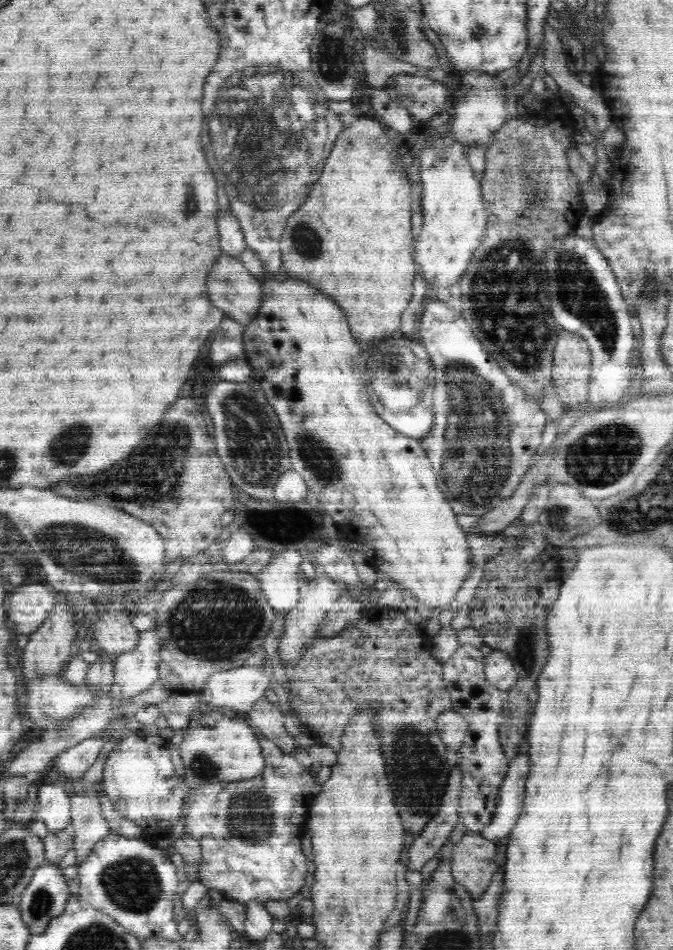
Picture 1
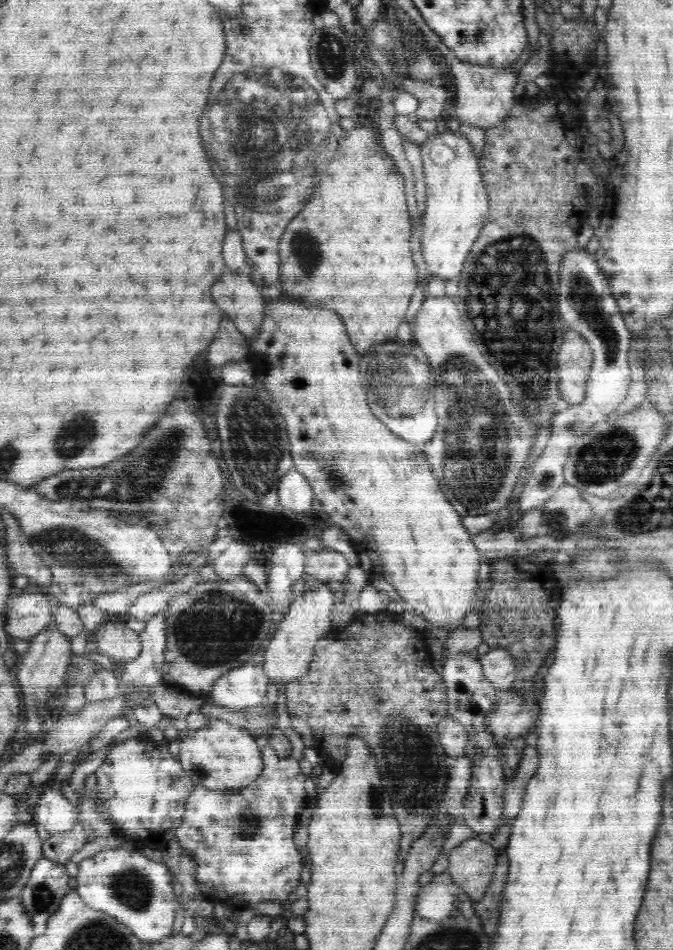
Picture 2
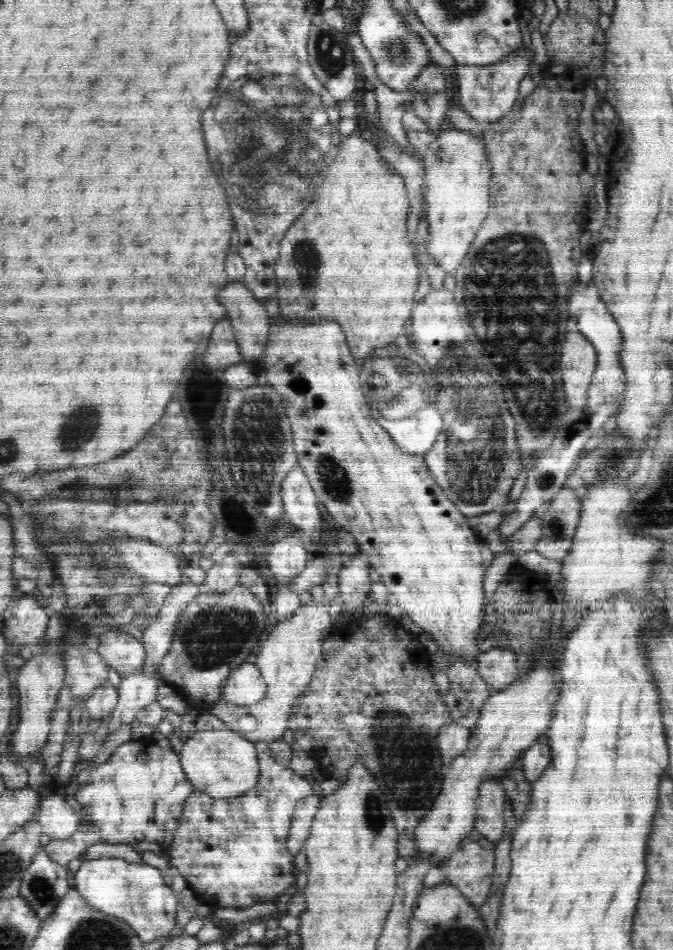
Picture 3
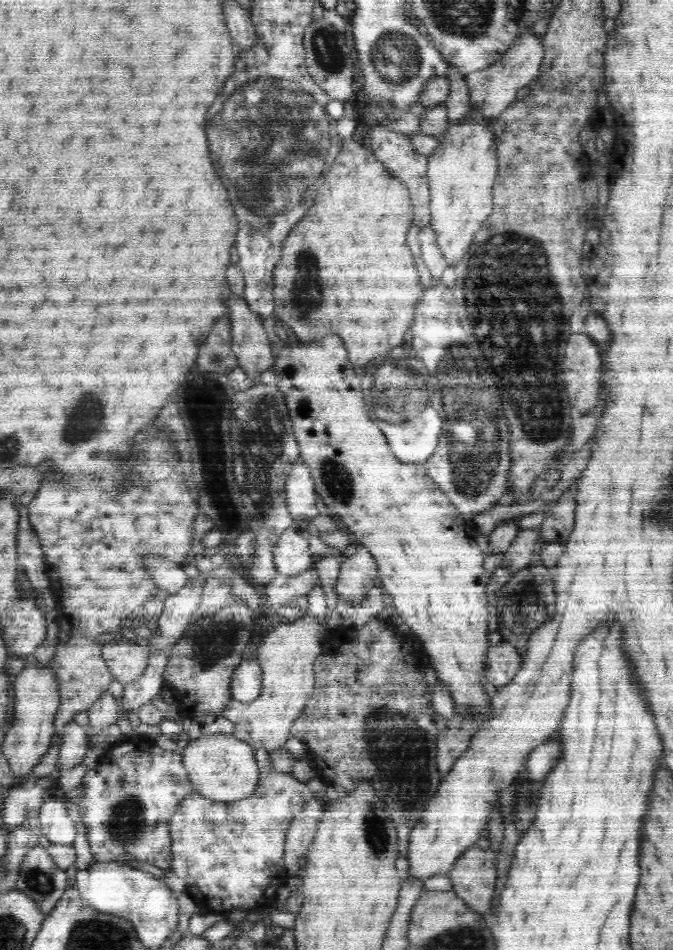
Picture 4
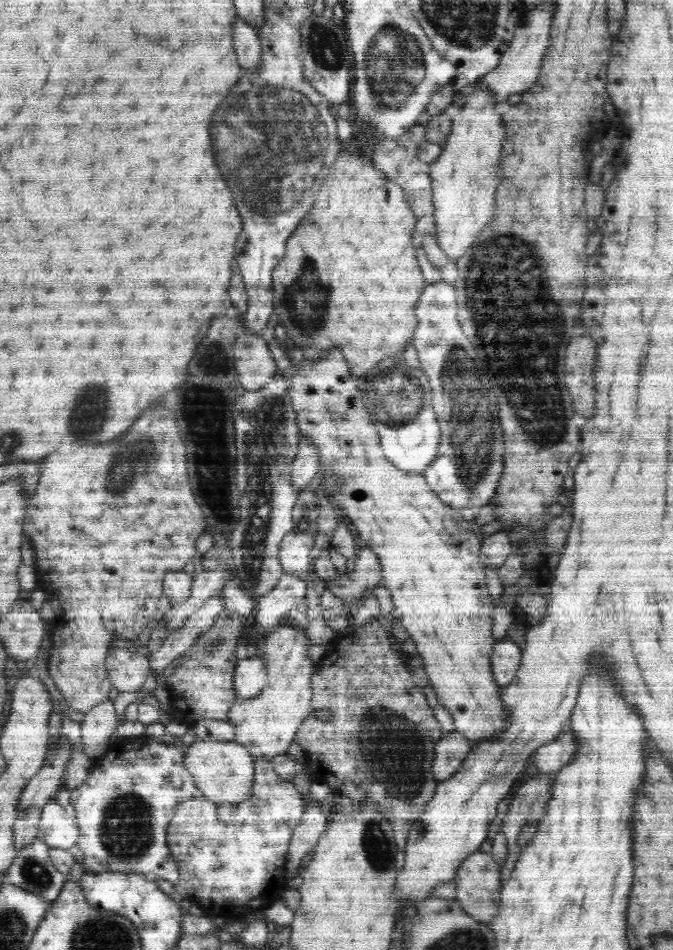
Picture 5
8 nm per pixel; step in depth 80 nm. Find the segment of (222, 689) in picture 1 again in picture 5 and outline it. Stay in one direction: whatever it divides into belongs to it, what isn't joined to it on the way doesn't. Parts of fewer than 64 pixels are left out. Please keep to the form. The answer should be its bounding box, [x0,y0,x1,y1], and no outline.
[233,657,268,700]

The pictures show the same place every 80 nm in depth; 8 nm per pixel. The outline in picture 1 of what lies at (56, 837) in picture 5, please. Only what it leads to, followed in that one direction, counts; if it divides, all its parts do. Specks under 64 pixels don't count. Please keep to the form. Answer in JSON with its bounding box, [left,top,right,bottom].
[34,783,71,833]

